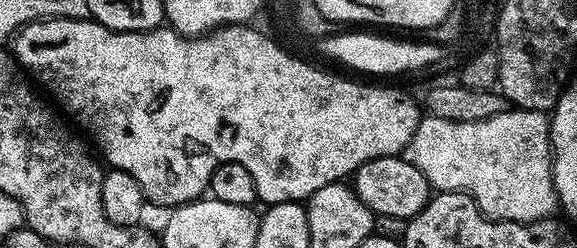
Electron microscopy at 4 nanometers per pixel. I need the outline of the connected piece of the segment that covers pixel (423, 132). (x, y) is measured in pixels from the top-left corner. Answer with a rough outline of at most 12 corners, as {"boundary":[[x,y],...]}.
{"boundary":[[423,117],[404,157],[500,222],[559,209],[550,118]]}

